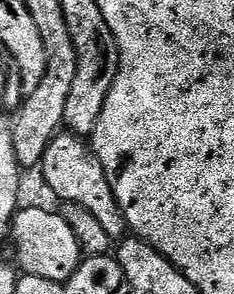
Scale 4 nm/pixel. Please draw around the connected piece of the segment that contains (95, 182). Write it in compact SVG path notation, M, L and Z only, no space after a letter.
M72 133L58 134L45 150L39 174L45 178L46 185L61 198L62 204L74 203L87 209L87 213L91 213L91 217L95 217L95 221L103 225L110 241L126 238L125 215L119 209L119 201L107 181L107 173L103 173L103 165L93 154L88 142L82 141Z

